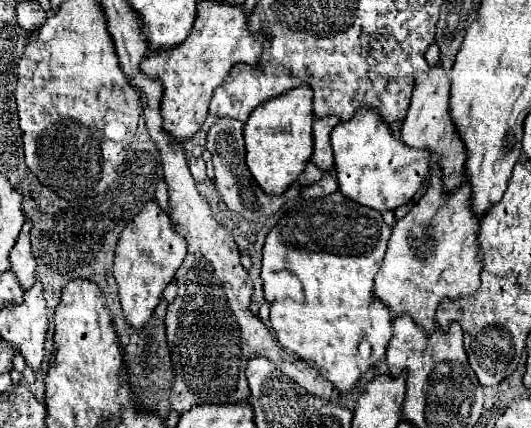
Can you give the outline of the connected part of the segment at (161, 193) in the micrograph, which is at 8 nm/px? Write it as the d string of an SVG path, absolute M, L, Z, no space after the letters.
M159 180L159 182L157 182L155 200L157 200L157 204L159 204L159 208L161 208L163 212L169 210L169 204L167 204L167 184L165 184L164 180Z

